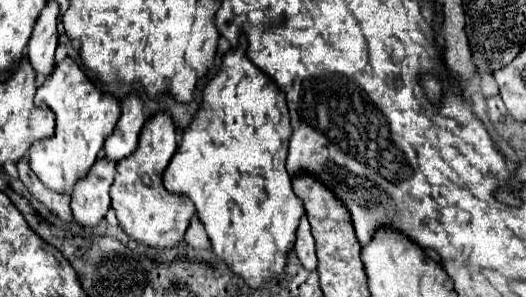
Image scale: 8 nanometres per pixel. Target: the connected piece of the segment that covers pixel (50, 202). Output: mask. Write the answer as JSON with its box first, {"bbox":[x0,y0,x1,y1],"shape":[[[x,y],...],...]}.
{"bbox":[17,157,71,221],"shape":[[[23,157],[23,161],[17,163],[17,169],[23,185],[33,193],[35,199],[39,199],[47,209],[51,209],[61,221],[71,221],[71,207],[69,207],[71,195],[63,195],[63,193],[55,193],[53,189],[47,189],[31,171],[27,157]]]}

